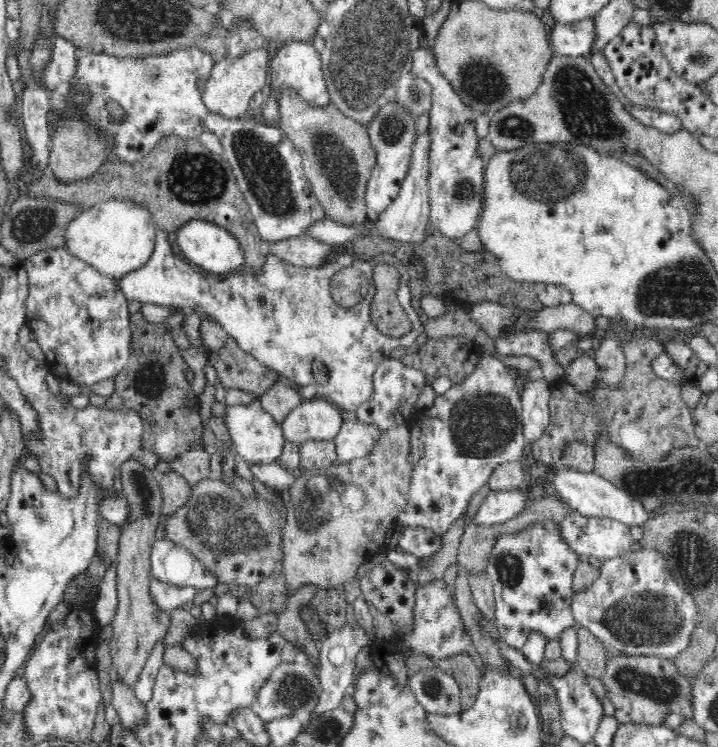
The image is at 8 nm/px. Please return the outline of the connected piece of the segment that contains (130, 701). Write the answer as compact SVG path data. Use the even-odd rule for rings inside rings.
M113 670L110 672L110 681L112 681L112 689L115 692L111 703L120 716L120 723L131 731L146 726L148 724L148 713L146 713L148 709L146 709L145 703L138 700L134 692L118 681Z

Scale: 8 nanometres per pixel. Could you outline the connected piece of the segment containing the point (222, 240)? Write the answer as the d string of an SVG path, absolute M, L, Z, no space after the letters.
M190 220L182 228L176 230L176 246L181 256L194 262L202 270L214 275L223 276L245 268L244 249L238 237L230 229L216 223L201 220Z

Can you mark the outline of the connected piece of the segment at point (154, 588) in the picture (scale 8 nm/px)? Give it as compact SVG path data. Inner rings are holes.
M152 574L148 576L149 591L153 603L166 613L180 609L186 602L190 602L196 596L198 590L190 586L171 585L160 581Z

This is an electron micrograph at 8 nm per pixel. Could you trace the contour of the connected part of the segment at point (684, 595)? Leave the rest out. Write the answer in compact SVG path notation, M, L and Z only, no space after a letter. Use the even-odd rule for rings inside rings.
M644 545L642 550L631 550L629 553L620 556L600 560L599 563L598 578L588 587L588 590L585 590L582 594L574 594L574 596L572 596L572 613L574 613L576 621L578 621L578 626L586 627L605 646L611 646L616 650L620 650L622 654L630 656L652 656L658 657L659 659L670 659L672 661L678 654L681 654L681 652L686 652L686 648L690 646L690 636L692 636L692 632L696 630L698 621L702 620L700 606L697 604L696 600L694 600L694 596L684 590L682 584L674 582L668 559L666 559L659 550L656 550L656 548Z

